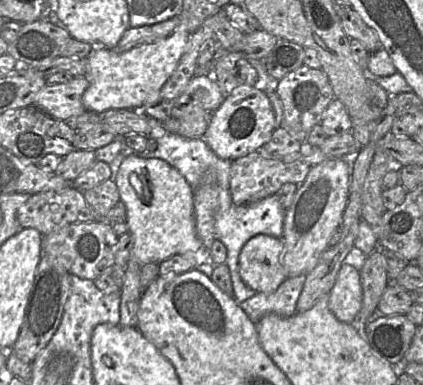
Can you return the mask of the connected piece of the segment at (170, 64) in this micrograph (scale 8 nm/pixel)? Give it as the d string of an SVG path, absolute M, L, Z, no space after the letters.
M179 23L172 34L152 43L144 43L128 51L95 47L88 55L89 86L82 96L85 109L96 113L128 109L143 112L146 104L158 97L160 89L174 73L185 51L191 33Z

